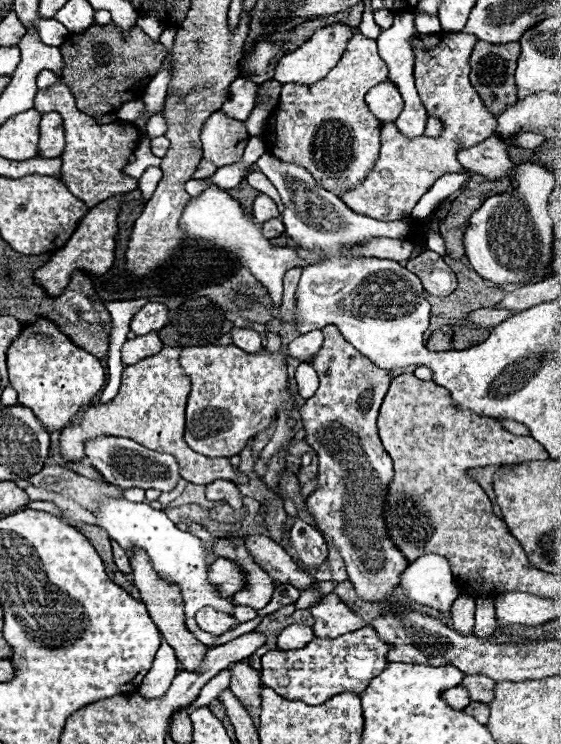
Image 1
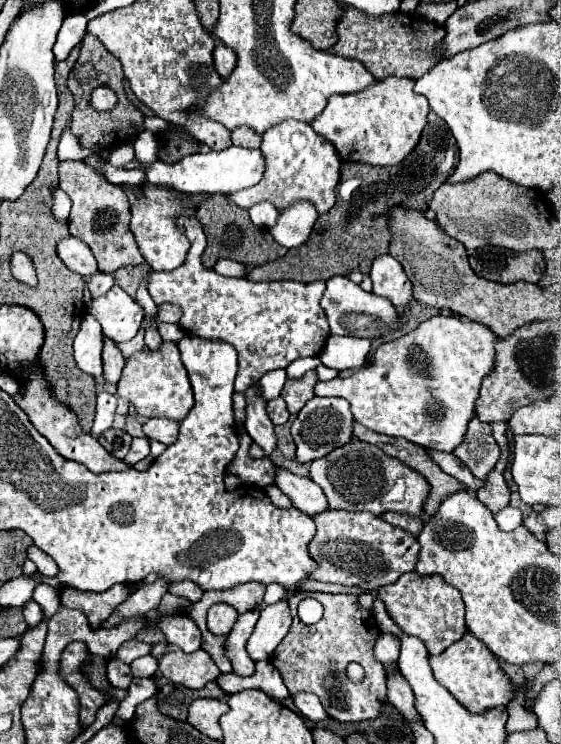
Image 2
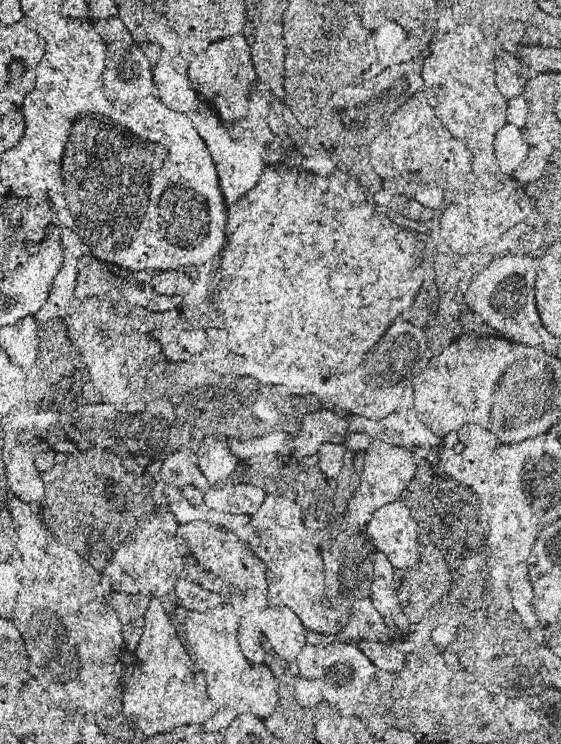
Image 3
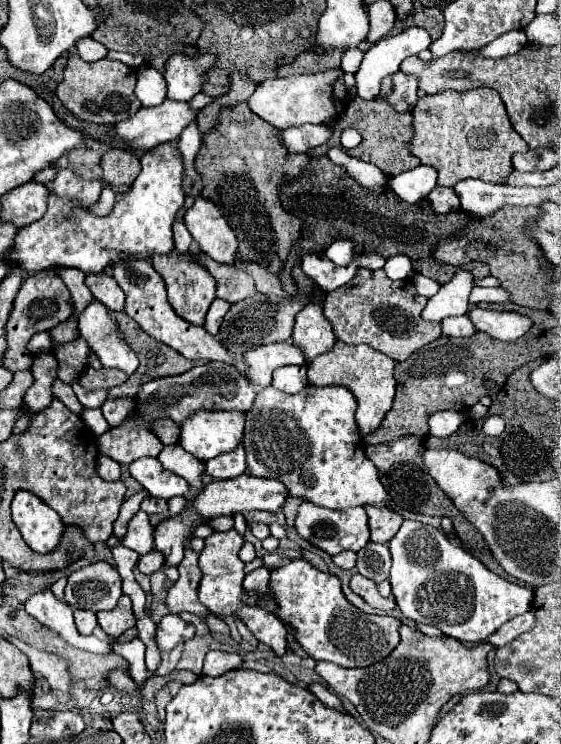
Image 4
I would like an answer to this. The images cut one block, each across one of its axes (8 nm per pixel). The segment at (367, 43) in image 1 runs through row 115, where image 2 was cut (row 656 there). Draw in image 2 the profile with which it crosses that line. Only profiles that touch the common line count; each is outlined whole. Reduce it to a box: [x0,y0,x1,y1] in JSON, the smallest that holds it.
[270,590,386,722]

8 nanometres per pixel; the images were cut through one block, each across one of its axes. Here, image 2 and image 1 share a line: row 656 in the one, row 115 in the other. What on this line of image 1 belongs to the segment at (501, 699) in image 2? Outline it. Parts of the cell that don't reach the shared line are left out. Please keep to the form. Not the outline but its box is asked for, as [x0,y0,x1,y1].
[340,32,496,220]

